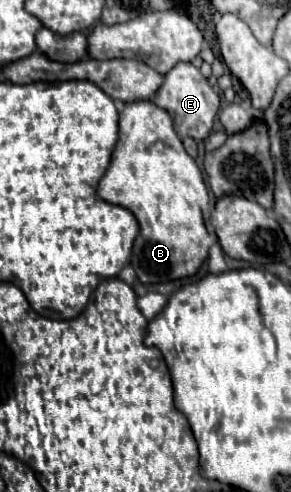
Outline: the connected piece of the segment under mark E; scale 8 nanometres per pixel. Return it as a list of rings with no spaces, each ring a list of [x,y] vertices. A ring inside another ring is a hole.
[[[180,63],[164,75],[164,83],[158,89],[154,103],[170,113],[178,135],[188,135],[196,141],[202,141],[212,133],[214,119],[218,117],[218,111],[220,111],[220,97],[208,85],[208,81],[200,73],[200,69],[196,69],[192,63]]]

